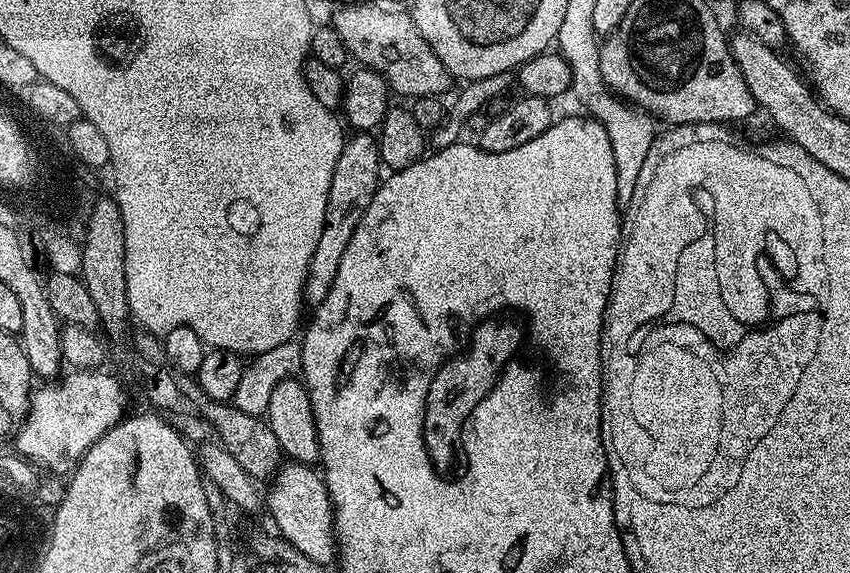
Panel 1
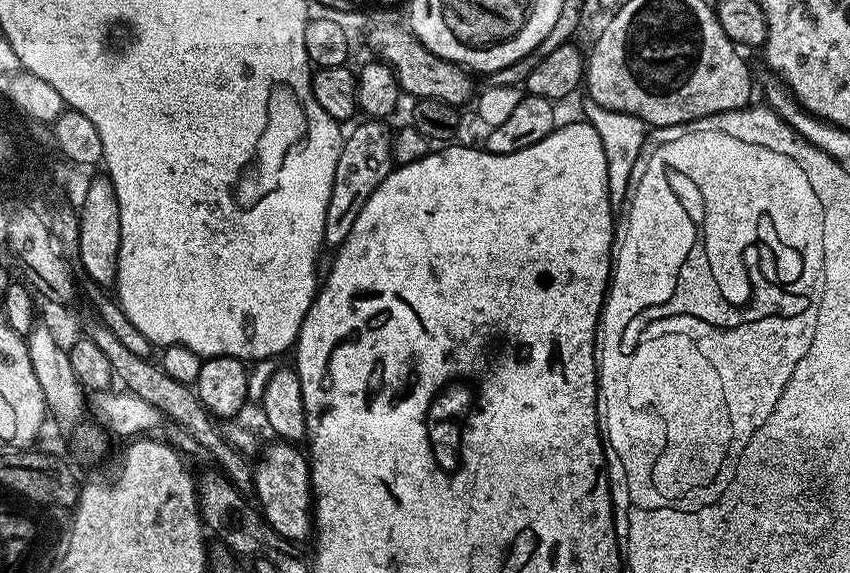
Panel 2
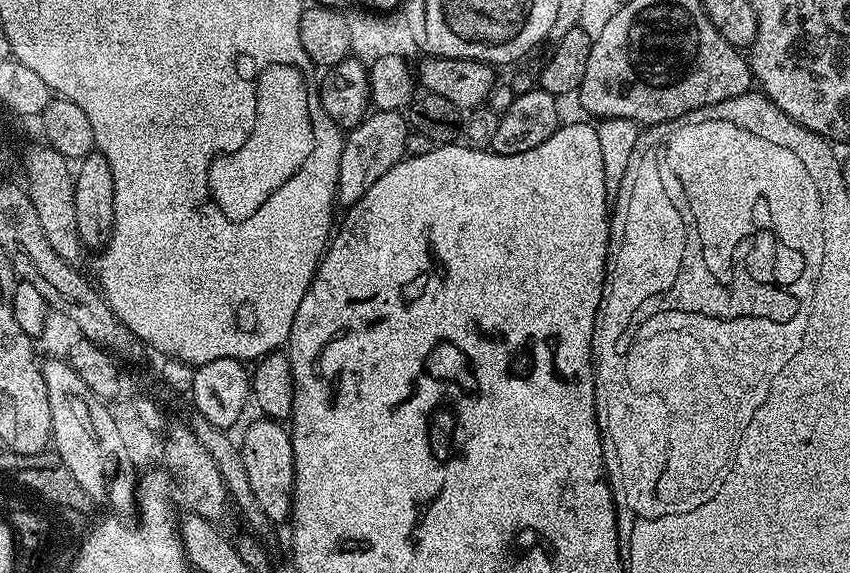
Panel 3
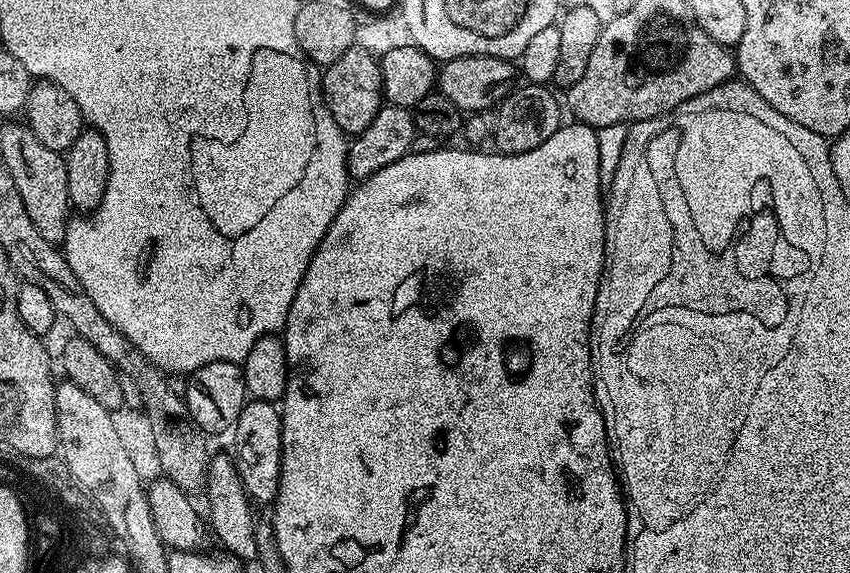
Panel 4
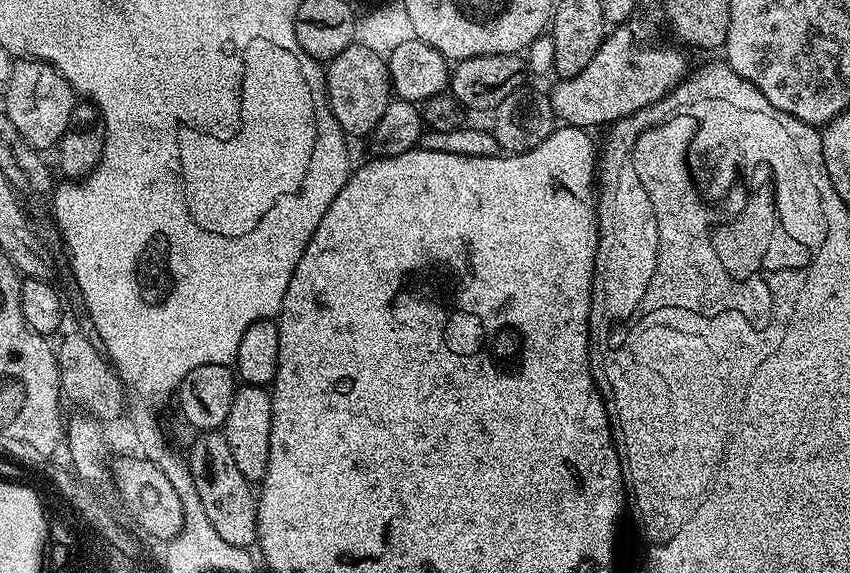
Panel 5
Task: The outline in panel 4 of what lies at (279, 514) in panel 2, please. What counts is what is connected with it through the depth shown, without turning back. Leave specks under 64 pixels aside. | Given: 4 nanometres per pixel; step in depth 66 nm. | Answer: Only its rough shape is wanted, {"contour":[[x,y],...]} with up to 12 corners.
{"contour":[[249,399],[234,463],[257,505],[280,489],[282,422],[271,400]]}

